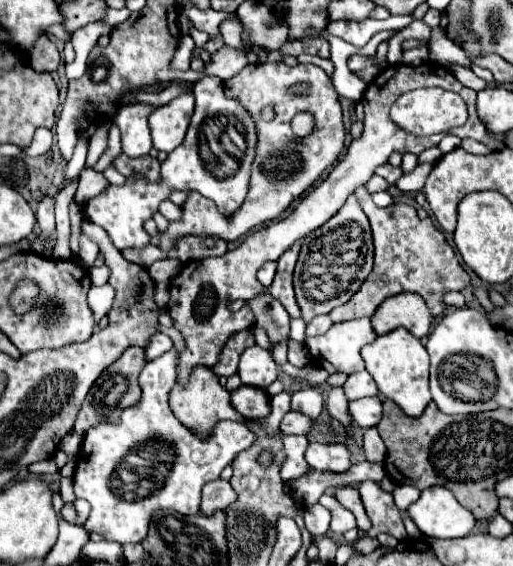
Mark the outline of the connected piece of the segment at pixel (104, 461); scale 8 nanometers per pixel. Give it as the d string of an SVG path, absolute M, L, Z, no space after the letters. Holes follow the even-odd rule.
M173 348L147 362L147 366L141 370L139 384L143 398L137 402L137 406L123 410L117 424L93 426L85 434L81 452L77 456L73 486L75 496L85 498L91 504L91 514L84 525L91 540L115 540L121 544L143 542L151 516L157 508L175 510L183 516L197 514L203 484L217 480L221 470L257 440L249 428L249 422L221 420L205 440L177 422L167 404L175 374L177 350ZM131 456L135 456L135 460L127 460ZM131 472L137 476L135 484L131 484L133 480L125 476L131 476Z

